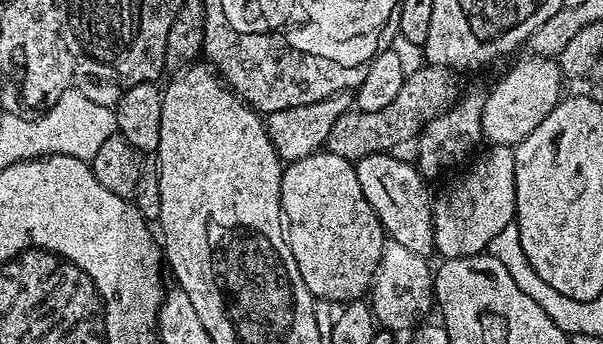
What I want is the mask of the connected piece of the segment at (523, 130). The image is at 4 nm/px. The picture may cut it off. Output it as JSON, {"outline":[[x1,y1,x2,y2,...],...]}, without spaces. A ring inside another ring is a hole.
{"outline":[[527,56,517,66,512,67,504,76,504,79,493,88,487,91,484,99,484,111,482,112,482,128,484,138,489,143,498,146,515,147,521,142,561,101,560,82,562,75,559,61,539,56]]}

